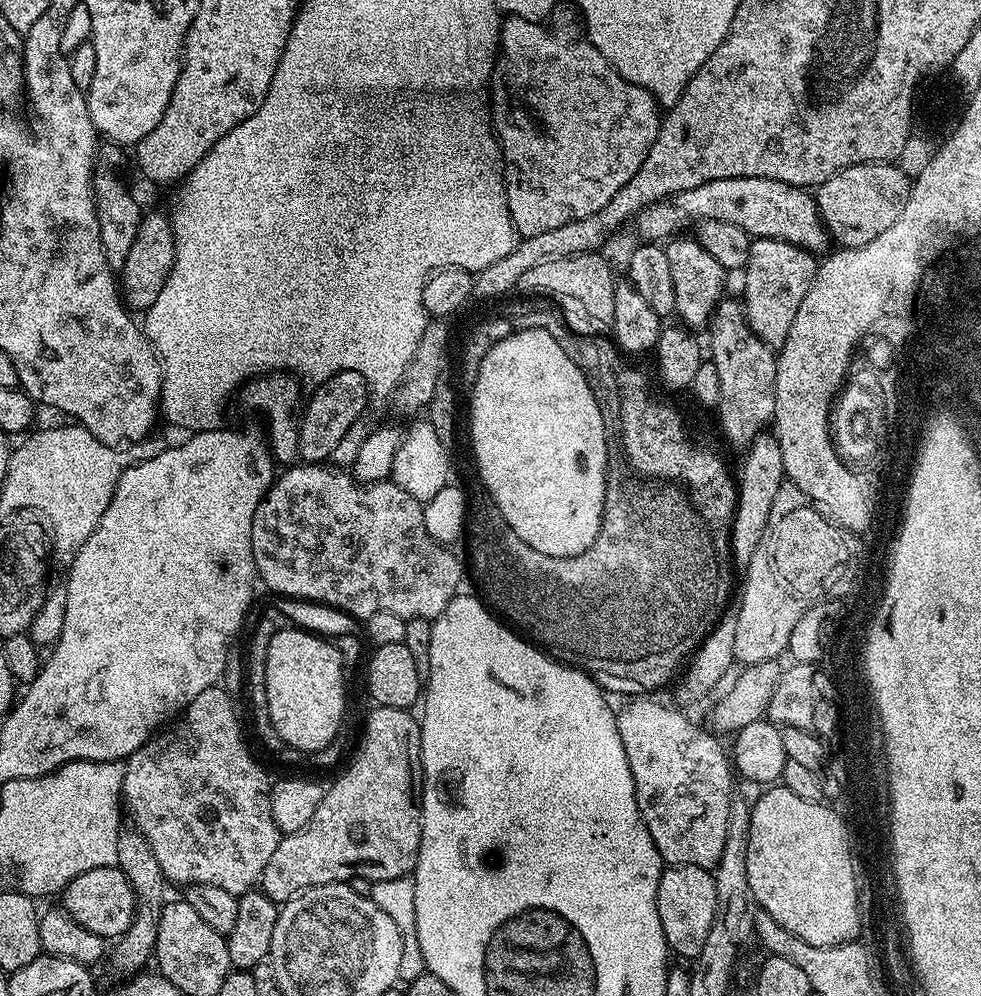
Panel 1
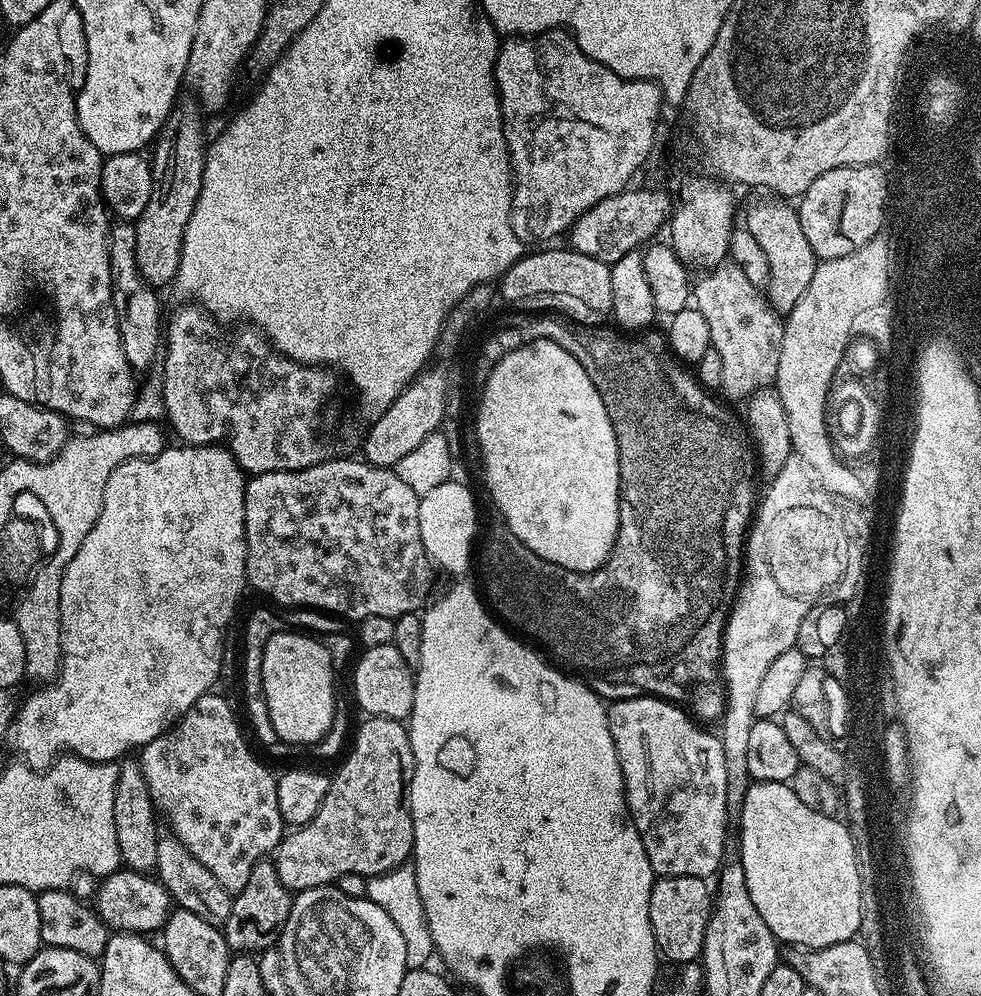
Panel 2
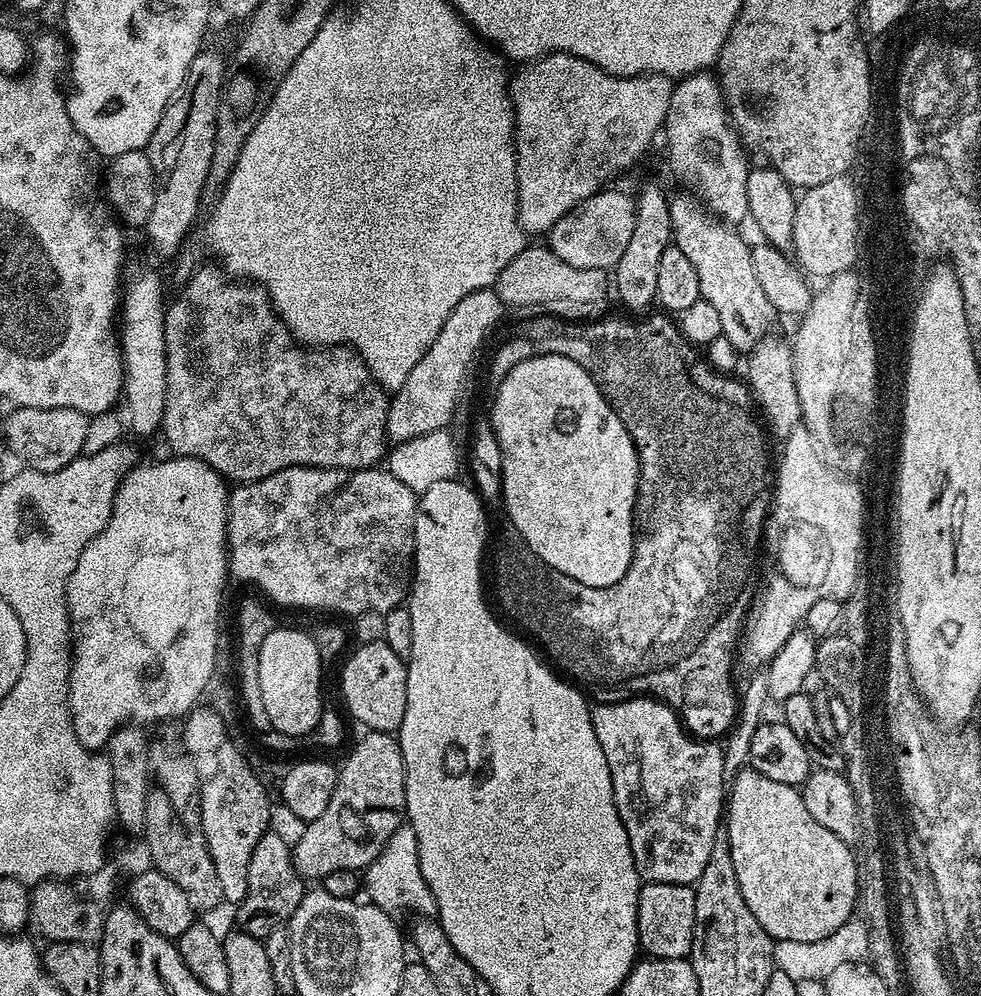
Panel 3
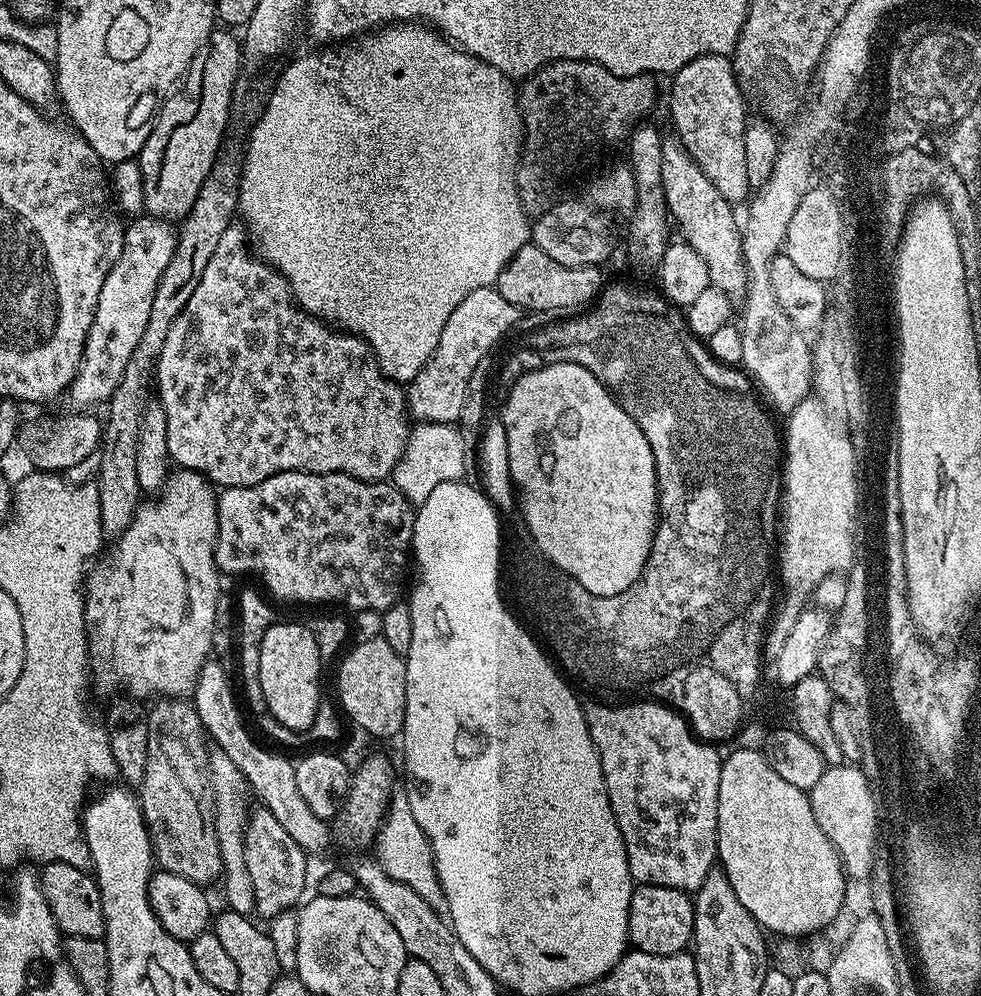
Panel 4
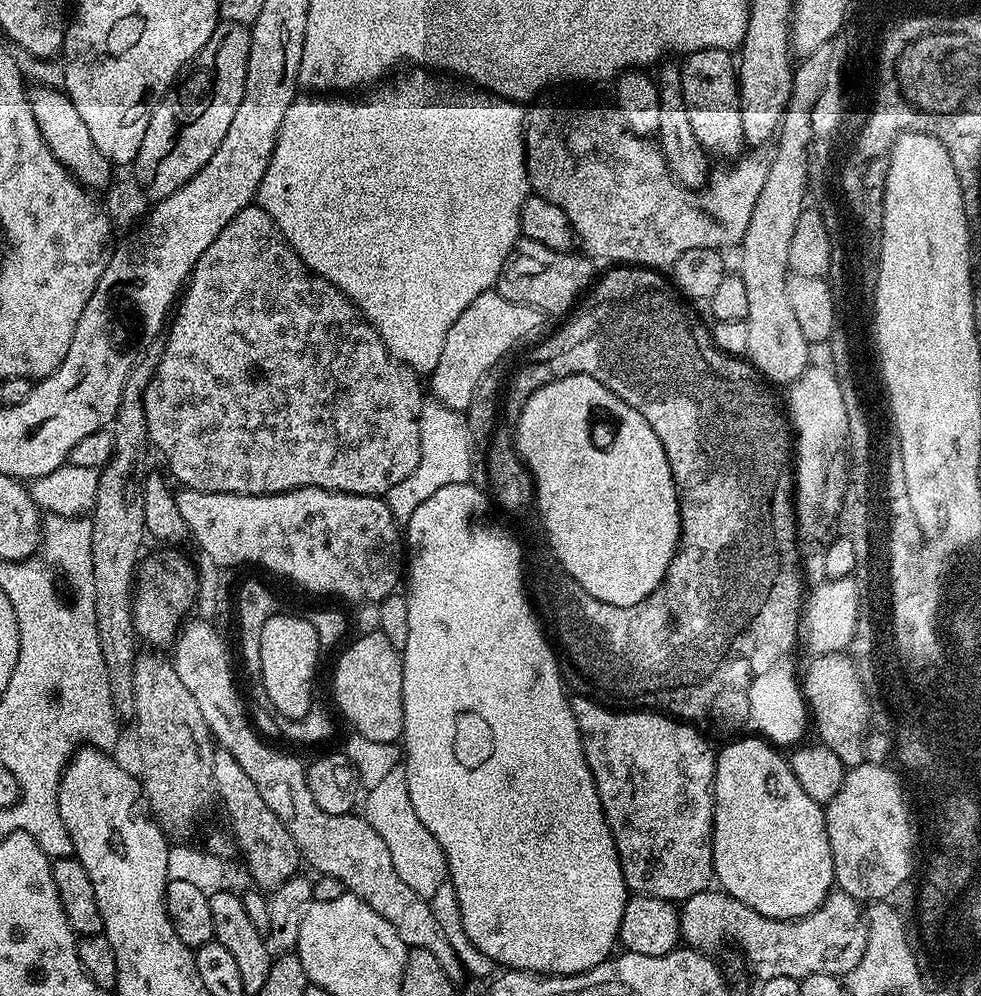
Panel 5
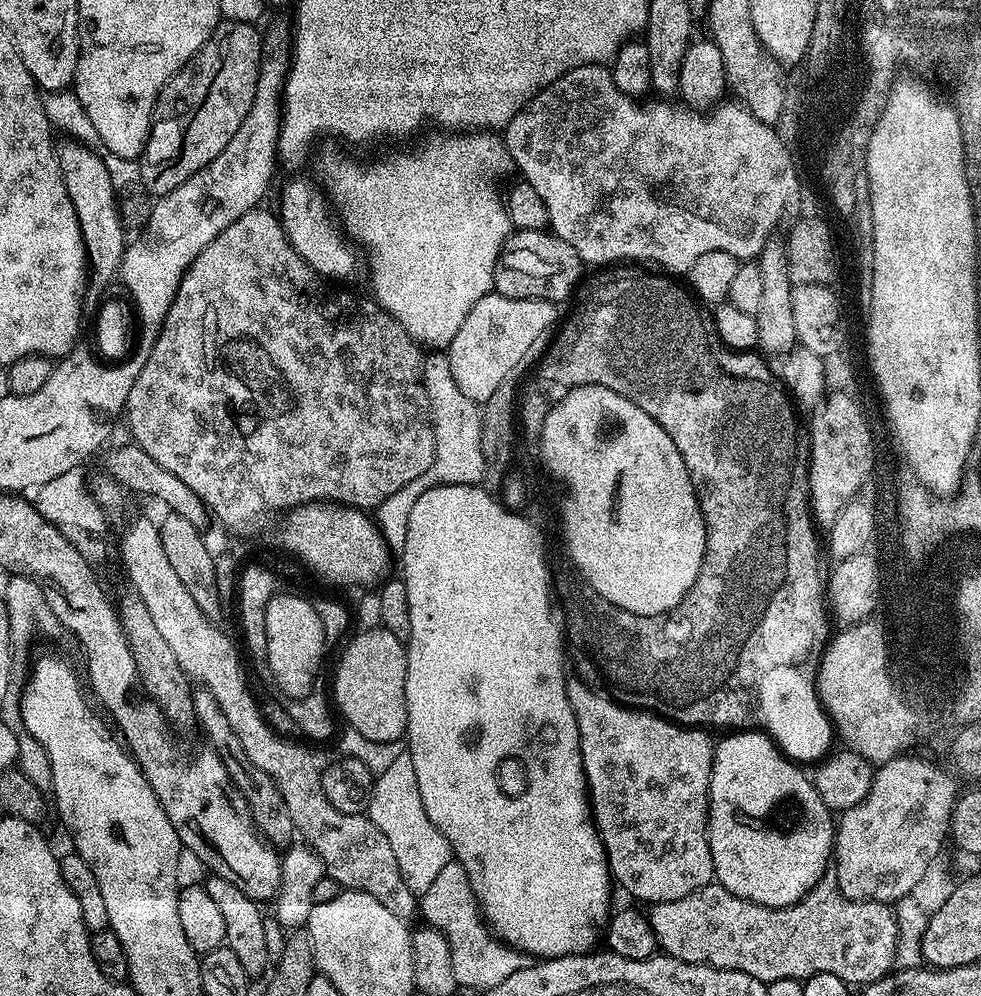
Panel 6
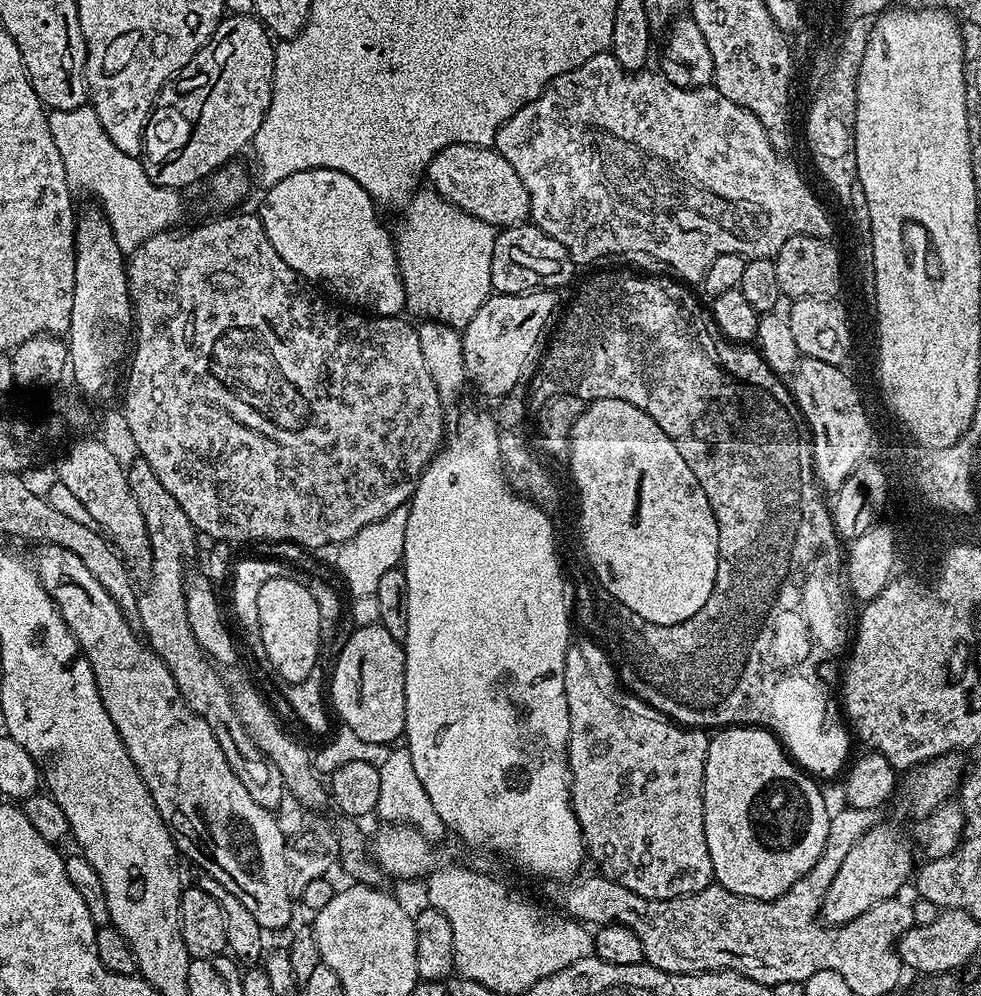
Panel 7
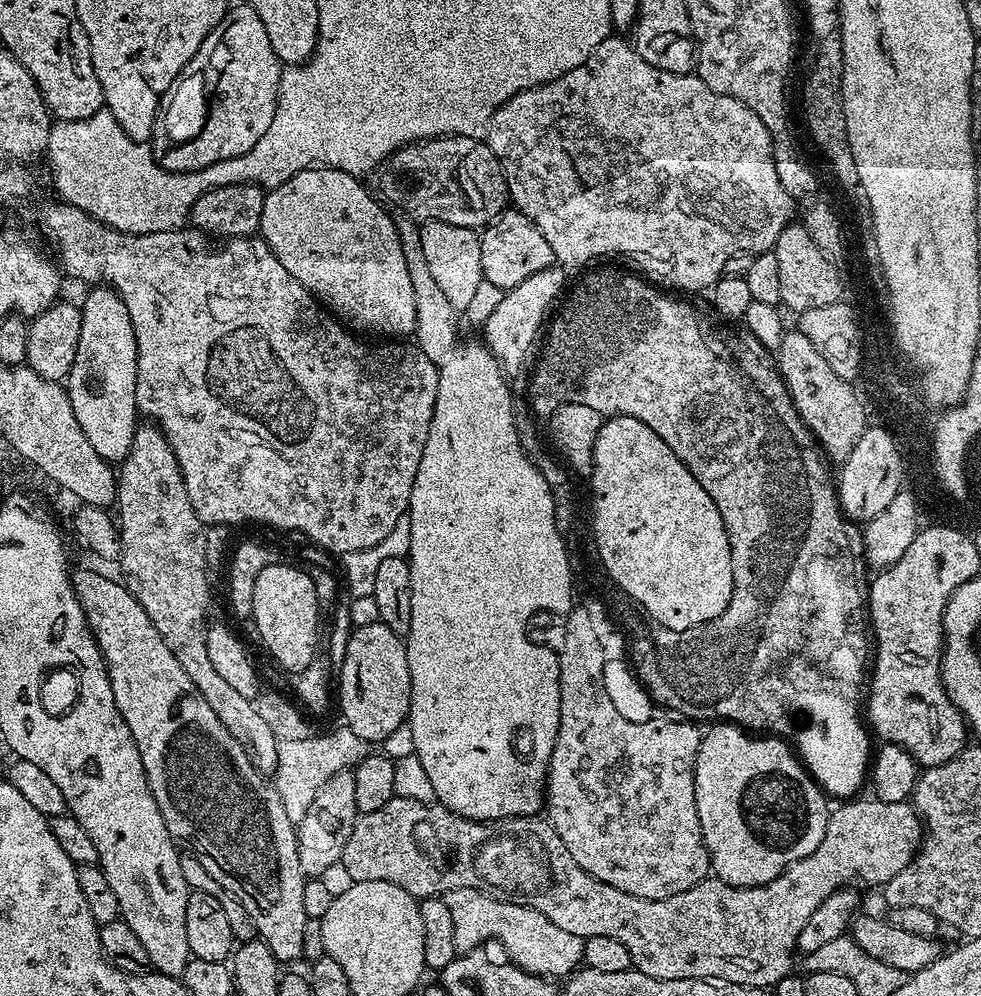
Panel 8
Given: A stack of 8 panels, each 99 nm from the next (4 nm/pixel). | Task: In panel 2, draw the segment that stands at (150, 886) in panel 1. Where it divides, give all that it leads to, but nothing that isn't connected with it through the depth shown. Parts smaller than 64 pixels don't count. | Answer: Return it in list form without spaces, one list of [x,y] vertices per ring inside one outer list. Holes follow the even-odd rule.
[[[124,758],[118,764],[118,786],[114,786],[114,834],[118,834],[118,850],[125,869],[151,873],[158,862],[161,829],[156,829],[158,809],[152,803],[146,778],[136,758]]]

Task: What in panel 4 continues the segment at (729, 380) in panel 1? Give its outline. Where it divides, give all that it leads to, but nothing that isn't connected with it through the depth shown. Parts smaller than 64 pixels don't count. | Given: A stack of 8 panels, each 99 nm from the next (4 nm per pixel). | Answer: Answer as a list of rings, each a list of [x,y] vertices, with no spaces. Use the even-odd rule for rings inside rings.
[[[675,134],[662,139],[662,190],[671,219],[680,227],[683,243],[702,254],[708,267],[709,285],[733,298],[743,297],[748,290],[748,267],[744,261],[744,241],[738,231],[733,205],[714,187],[714,182],[702,174],[702,168],[682,146]]]

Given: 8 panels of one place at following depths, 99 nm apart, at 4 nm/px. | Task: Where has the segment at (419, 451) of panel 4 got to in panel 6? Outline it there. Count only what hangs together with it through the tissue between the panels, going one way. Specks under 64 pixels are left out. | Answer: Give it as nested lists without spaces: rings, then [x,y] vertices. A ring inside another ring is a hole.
[[[429,351],[423,361],[426,398],[432,411],[434,426],[434,462],[430,462],[430,470],[426,470],[426,474],[414,478],[414,482],[406,482],[402,490],[394,490],[394,494],[390,494],[390,498],[386,498],[386,502],[382,502],[374,510],[374,519],[382,538],[392,550],[403,550],[406,546],[406,526],[410,526],[410,510],[414,510],[418,498],[422,498],[426,490],[436,488],[440,484],[480,486],[483,482],[481,405],[466,398],[466,394],[458,390],[454,374],[450,374],[450,362],[443,351]]]

